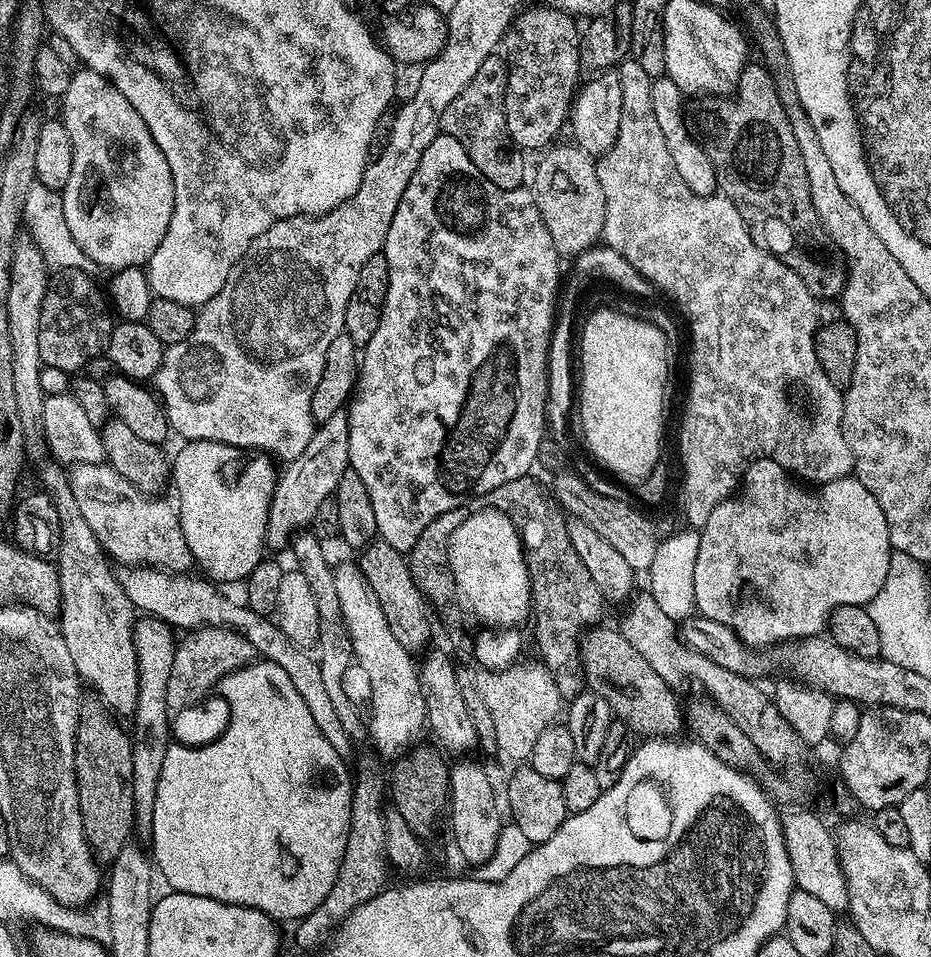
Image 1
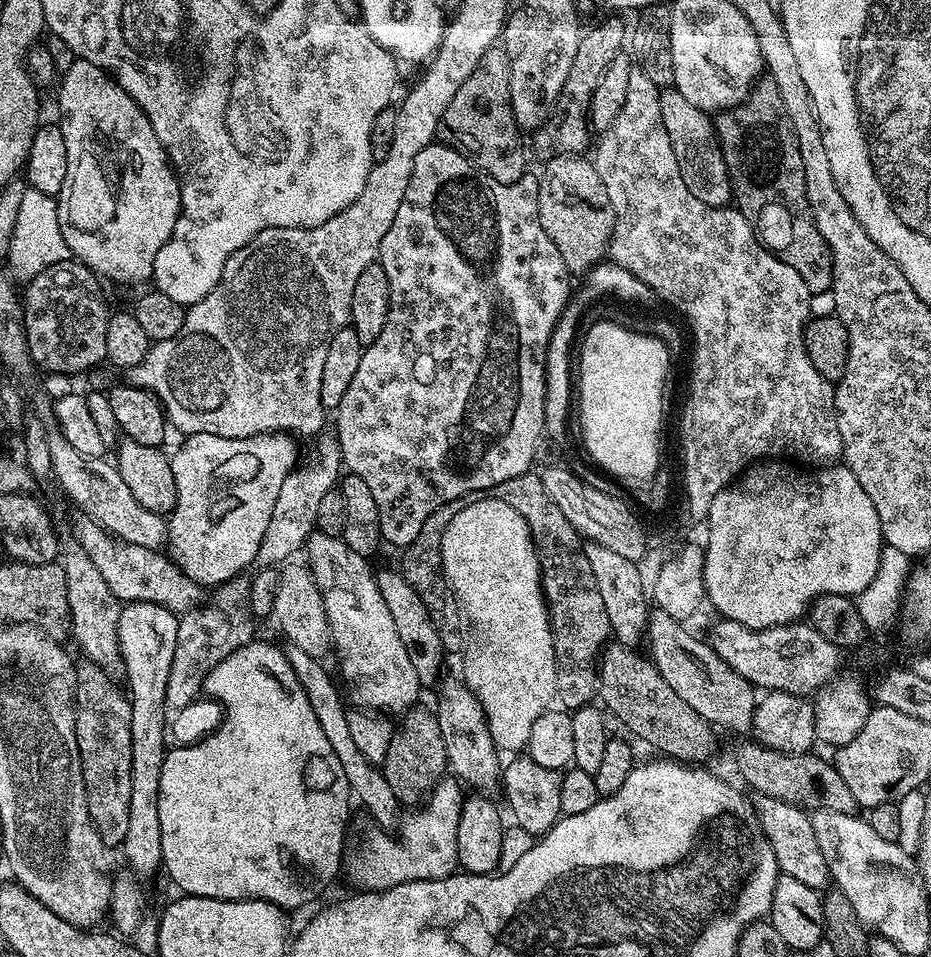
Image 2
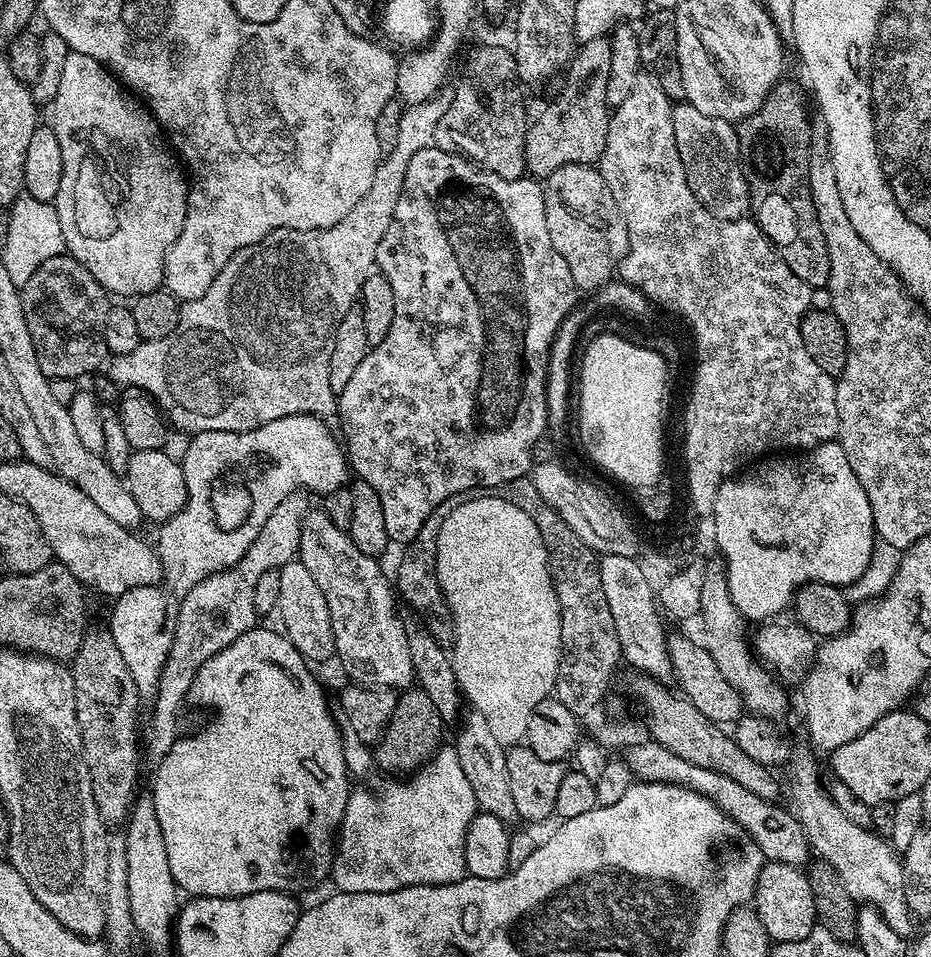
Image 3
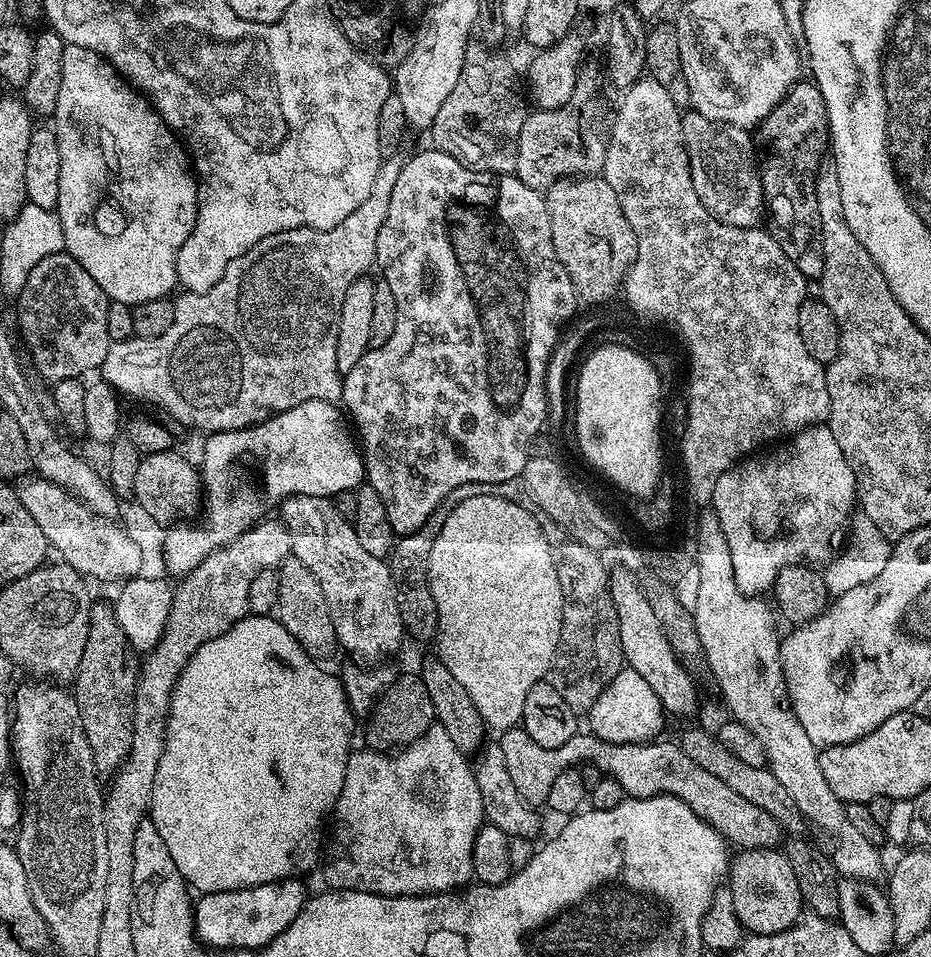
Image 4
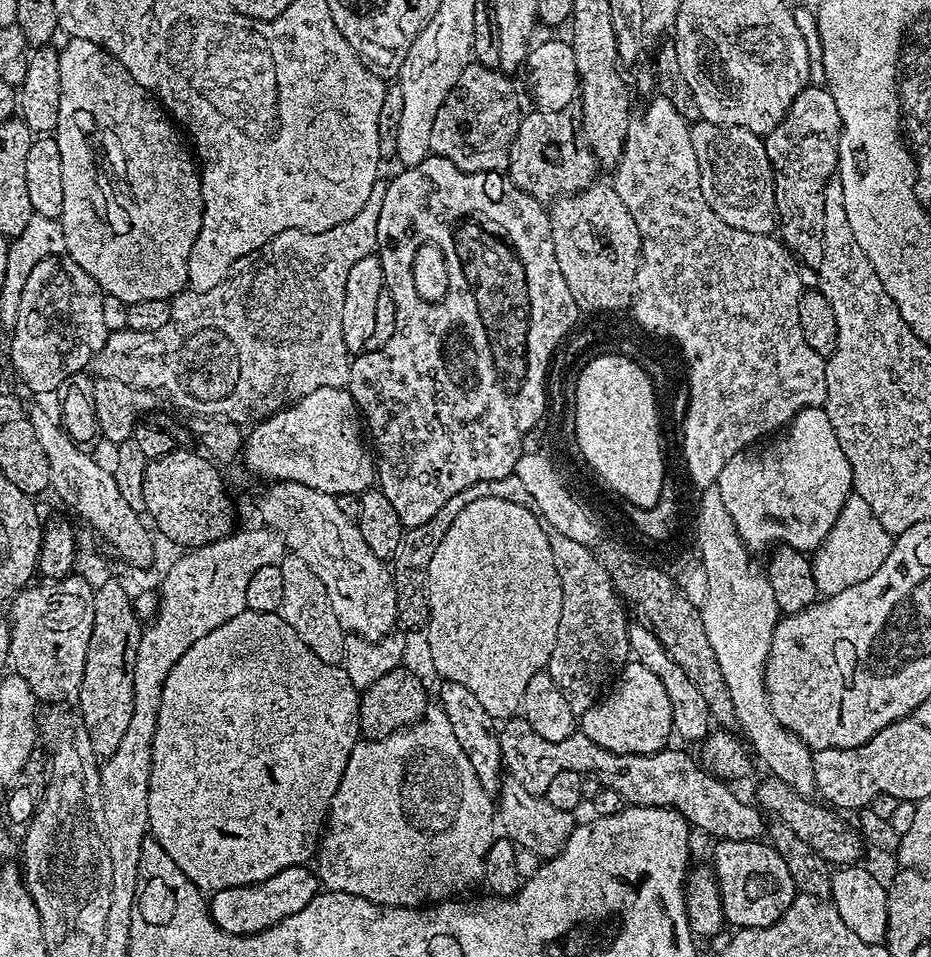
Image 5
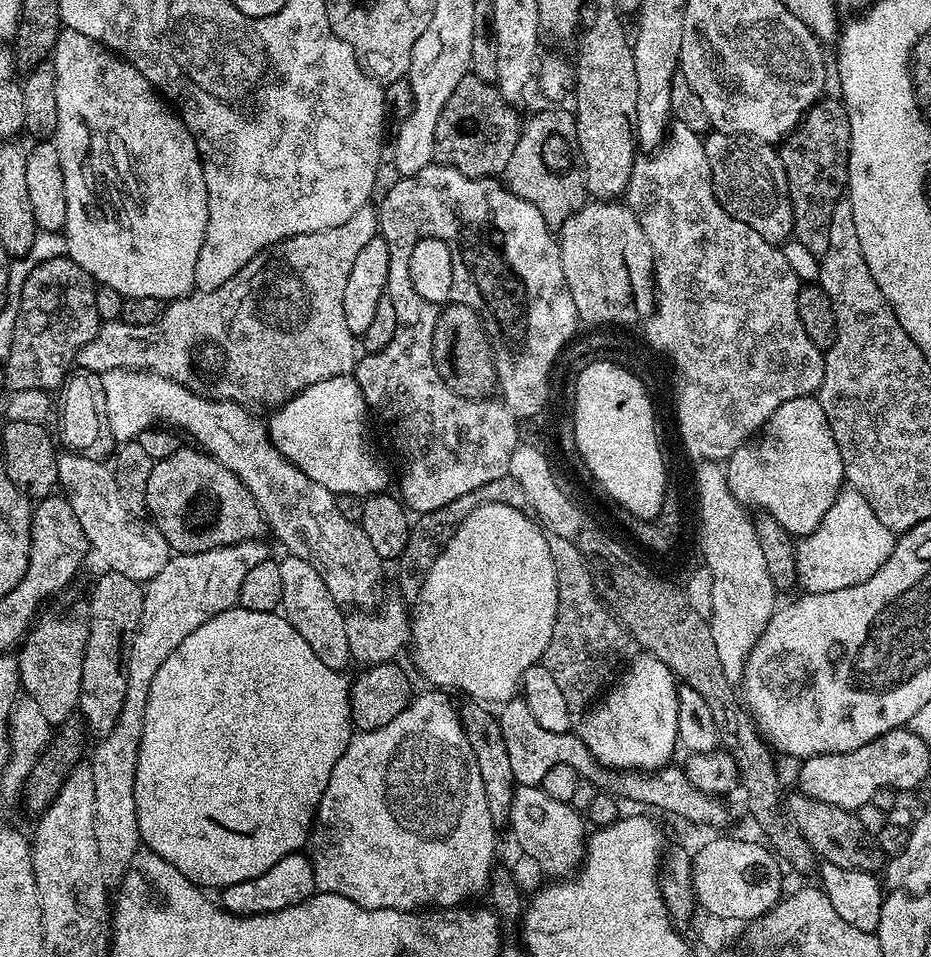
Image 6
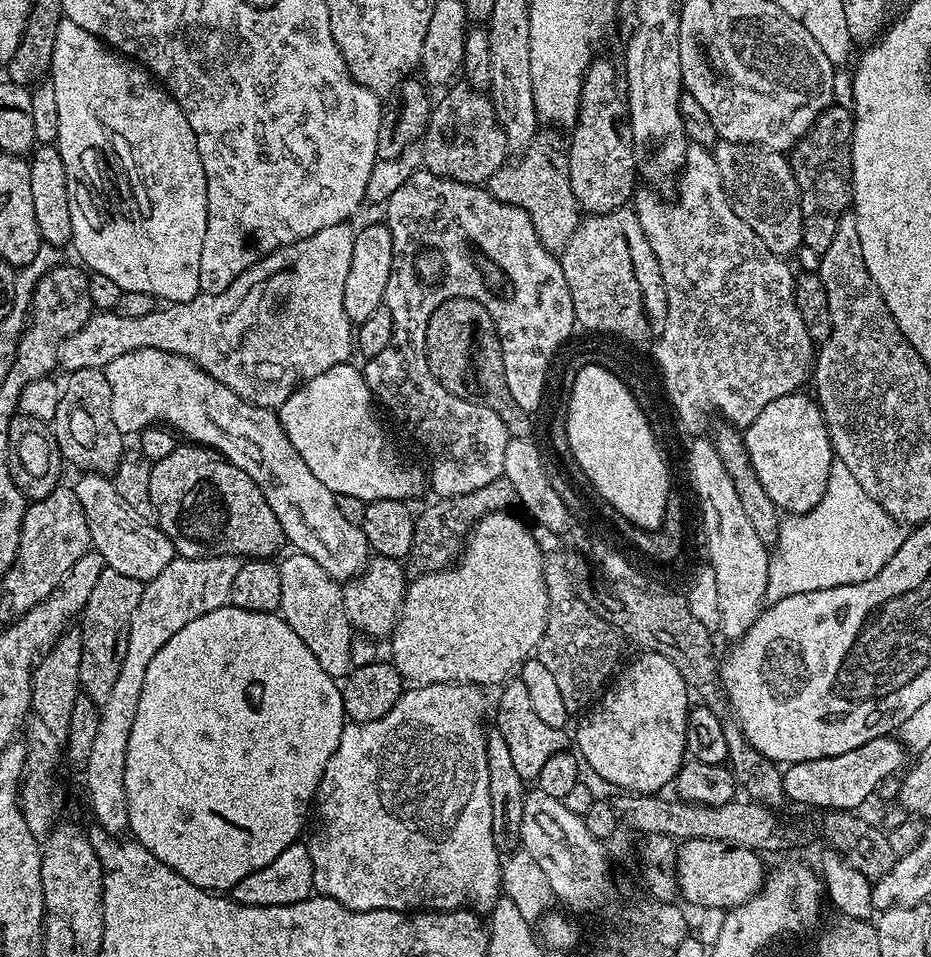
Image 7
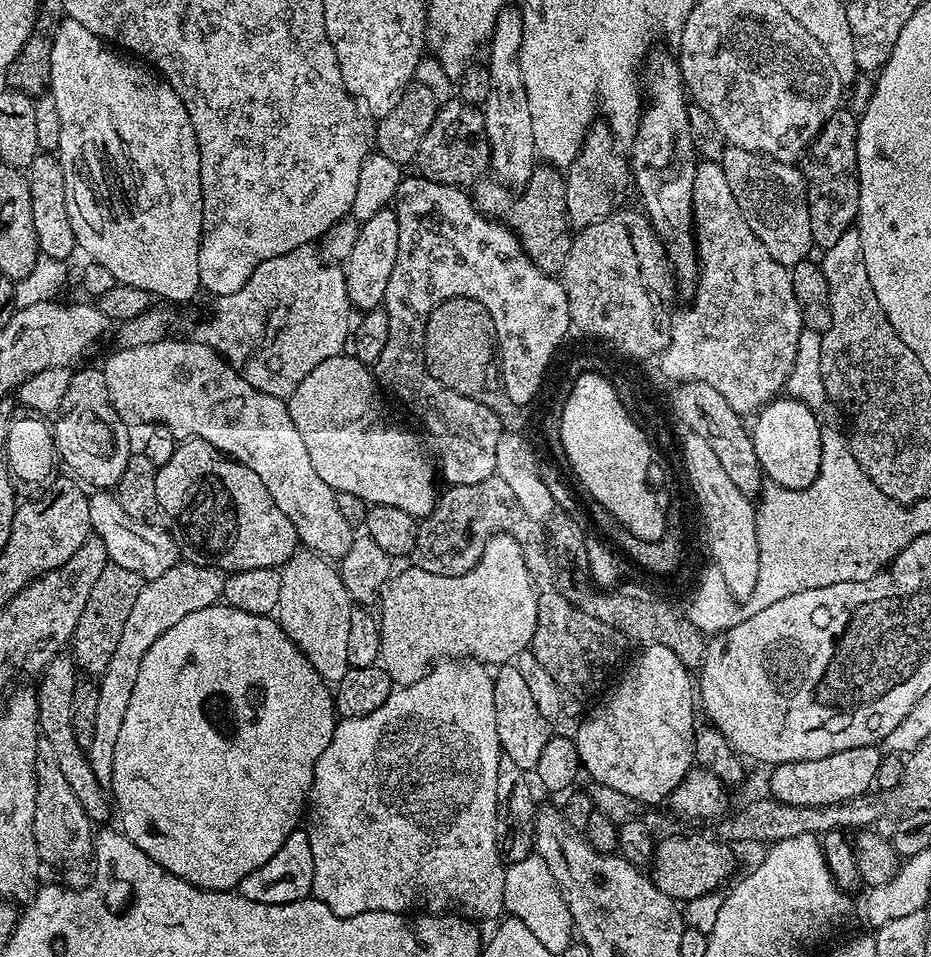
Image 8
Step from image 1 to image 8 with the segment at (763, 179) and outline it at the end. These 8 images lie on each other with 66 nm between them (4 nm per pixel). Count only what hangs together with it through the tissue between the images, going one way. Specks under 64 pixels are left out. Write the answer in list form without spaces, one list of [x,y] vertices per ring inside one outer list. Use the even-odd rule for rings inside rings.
[[[841,106],[812,139],[802,160],[802,171],[808,191],[810,230],[812,243],[817,249],[826,250],[857,223],[860,215],[860,179],[858,178],[858,134],[860,125],[857,113],[847,112]]]

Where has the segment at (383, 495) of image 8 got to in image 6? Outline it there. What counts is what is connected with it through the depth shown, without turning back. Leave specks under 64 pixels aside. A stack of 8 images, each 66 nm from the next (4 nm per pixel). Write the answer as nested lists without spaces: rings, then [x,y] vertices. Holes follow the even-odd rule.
[[[351,375],[338,378],[326,378],[326,382],[314,382],[306,390],[302,390],[294,398],[290,398],[267,417],[266,427],[272,444],[284,457],[306,478],[318,482],[318,486],[326,486],[334,494],[350,494],[367,498],[385,491],[388,484],[388,472],[382,461],[376,457],[372,449],[372,440],[368,437],[369,406],[362,398],[362,390]]]

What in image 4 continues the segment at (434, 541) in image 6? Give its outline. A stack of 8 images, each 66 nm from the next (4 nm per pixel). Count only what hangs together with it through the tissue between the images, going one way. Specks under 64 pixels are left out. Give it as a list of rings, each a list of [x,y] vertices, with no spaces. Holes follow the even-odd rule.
[[[522,474],[498,483],[467,483],[466,486],[454,490],[444,498],[418,531],[410,533],[409,536],[402,536],[397,539],[394,549],[394,559],[391,561],[390,567],[392,569],[392,577],[396,583],[398,610],[402,614],[404,631],[411,639],[413,636],[416,640],[435,641],[440,626],[438,622],[438,606],[432,597],[432,591],[428,589],[428,577],[424,574],[412,576],[412,567],[415,564],[420,564],[420,566],[427,565],[430,558],[430,550],[434,550],[434,538],[438,538],[438,534],[442,530],[446,518],[450,516],[451,511],[461,505],[466,498],[478,496],[506,498],[523,508],[529,510],[536,508],[534,498],[530,494],[530,486],[527,485]]]

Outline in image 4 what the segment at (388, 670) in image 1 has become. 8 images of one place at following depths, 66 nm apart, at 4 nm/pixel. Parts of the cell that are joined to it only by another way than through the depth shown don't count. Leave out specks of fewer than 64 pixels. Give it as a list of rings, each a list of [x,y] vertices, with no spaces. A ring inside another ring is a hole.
[[[290,496],[278,508],[279,519],[290,530],[292,538],[292,555],[297,556],[318,578],[322,586],[322,594],[326,594],[326,602],[330,606],[330,618],[334,622],[336,638],[341,649],[353,652],[361,656],[361,661],[376,662],[379,656],[388,656],[400,648],[400,643],[406,640],[402,614],[398,610],[398,598],[396,597],[396,583],[392,577],[392,569],[385,561],[374,558],[358,542],[358,534],[353,521],[342,518],[338,514],[335,503],[327,496]]]

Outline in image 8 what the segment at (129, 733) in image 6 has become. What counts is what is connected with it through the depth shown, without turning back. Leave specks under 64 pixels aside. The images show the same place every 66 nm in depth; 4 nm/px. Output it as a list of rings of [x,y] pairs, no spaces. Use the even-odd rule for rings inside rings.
[[[178,562],[170,570],[166,570],[158,578],[147,581],[135,600],[130,615],[126,618],[126,626],[122,629],[122,638],[110,658],[110,666],[99,677],[98,714],[94,718],[94,734],[91,744],[87,745],[88,761],[94,770],[94,778],[108,786],[114,774],[114,748],[118,743],[118,734],[122,731],[122,721],[126,718],[126,710],[130,706],[130,694],[134,694],[134,681],[138,678],[138,670],[142,667],[142,658],[146,658],[146,650],[170,630],[177,622],[182,622],[186,614],[194,614],[194,610],[209,608],[217,603],[224,594],[225,573],[217,568],[208,568],[204,564]]]

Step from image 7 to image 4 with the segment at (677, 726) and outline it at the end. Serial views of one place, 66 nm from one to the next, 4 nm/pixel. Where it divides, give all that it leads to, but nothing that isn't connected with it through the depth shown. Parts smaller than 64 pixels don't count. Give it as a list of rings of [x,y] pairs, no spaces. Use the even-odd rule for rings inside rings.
[[[625,668],[617,674],[614,682],[602,690],[598,702],[586,714],[591,735],[615,744],[647,744],[655,741],[664,728],[666,713],[654,686],[642,678],[633,668]]]

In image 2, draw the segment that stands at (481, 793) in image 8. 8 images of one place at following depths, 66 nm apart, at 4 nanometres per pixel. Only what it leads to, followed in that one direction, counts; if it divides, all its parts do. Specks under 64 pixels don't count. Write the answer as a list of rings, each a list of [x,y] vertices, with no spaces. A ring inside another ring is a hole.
[[[441,778],[436,787],[428,794],[426,803],[415,809],[416,816],[405,815],[398,828],[400,841],[387,831],[373,830],[361,838],[360,844],[349,847],[342,861],[342,872],[353,884],[353,889],[365,892],[384,892],[388,888],[398,886],[411,880],[437,880],[453,875],[458,868],[458,818],[462,814],[462,806],[466,792],[461,781],[455,778]]]

